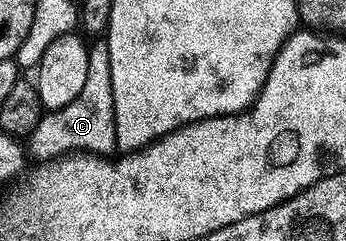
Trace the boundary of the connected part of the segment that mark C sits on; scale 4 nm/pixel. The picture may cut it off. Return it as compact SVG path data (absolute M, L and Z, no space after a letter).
M97 42L89 48L87 58L87 79L83 90L75 100L68 102L61 109L46 111L42 115L39 126L27 138L30 153L38 156L38 161L48 162L70 154L92 154L108 157L109 151L117 148L115 138L115 102L111 94L111 58L109 46L105 42Z

